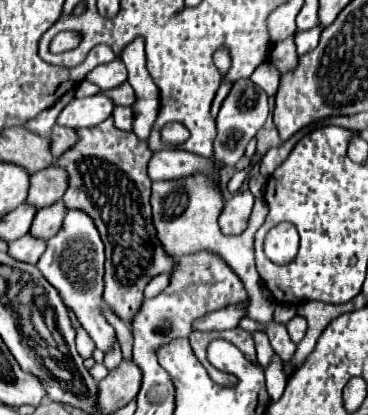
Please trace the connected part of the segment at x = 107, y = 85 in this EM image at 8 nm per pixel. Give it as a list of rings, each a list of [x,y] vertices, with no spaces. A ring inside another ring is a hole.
[[[115,59],[113,63],[105,63],[105,65],[97,65],[89,77],[85,77],[87,81],[99,85],[101,89],[111,89],[115,85],[119,85],[121,81],[127,79],[127,71],[125,71],[125,65]]]

